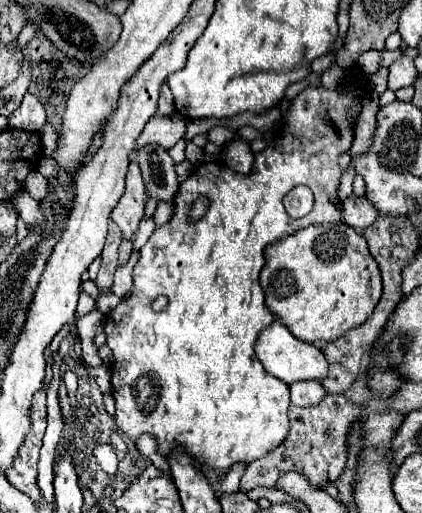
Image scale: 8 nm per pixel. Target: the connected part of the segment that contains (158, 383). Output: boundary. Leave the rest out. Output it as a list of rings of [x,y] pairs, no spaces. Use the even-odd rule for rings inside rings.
[[[353,72],[347,78],[347,86],[347,90],[307,86],[289,104],[279,140],[255,154],[249,174],[235,172],[227,166],[215,166],[215,162],[205,162],[179,184],[179,192],[173,200],[173,218],[157,228],[139,250],[139,262],[133,270],[131,298],[123,298],[105,318],[107,346],[115,356],[111,366],[115,422],[131,440],[143,432],[151,432],[157,436],[159,452],[163,456],[169,456],[169,452],[181,444],[197,464],[205,462],[219,474],[225,474],[231,464],[249,464],[253,458],[279,446],[287,436],[289,386],[269,374],[255,354],[259,334],[275,320],[265,306],[265,294],[259,284],[259,274],[265,264],[263,250],[267,244],[309,224],[343,222],[343,208],[337,196],[343,176],[339,158],[353,144],[353,124],[361,114],[367,96],[365,78],[353,78]],[[299,184],[311,188],[315,206],[307,216],[295,220],[285,212],[283,198]],[[197,196],[209,196],[211,206],[199,222],[189,224],[187,212]],[[159,294],[169,298],[169,306],[163,312],[153,312],[151,304]]]

